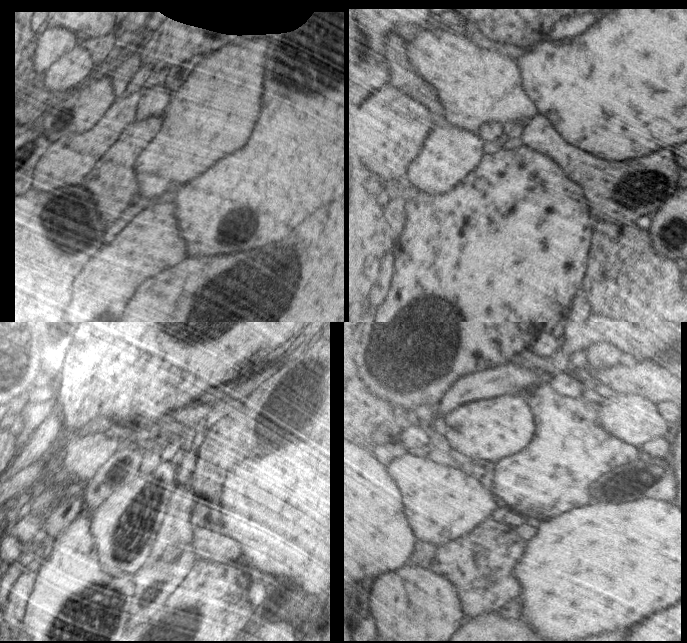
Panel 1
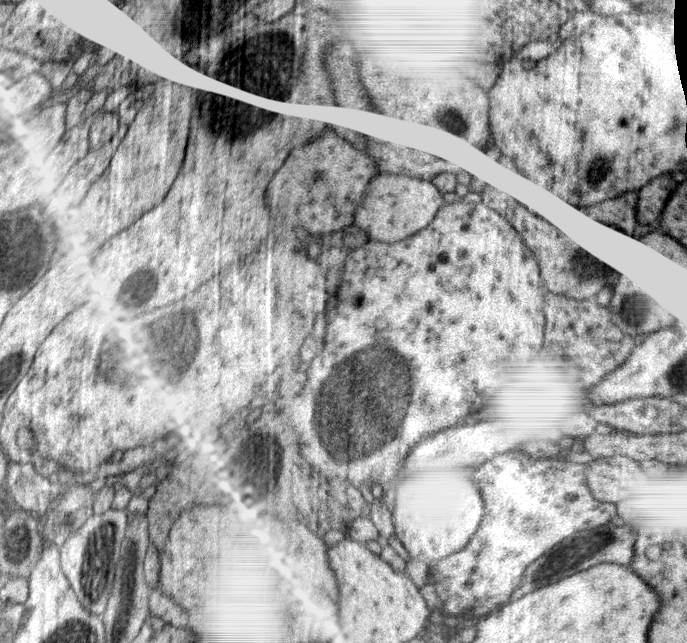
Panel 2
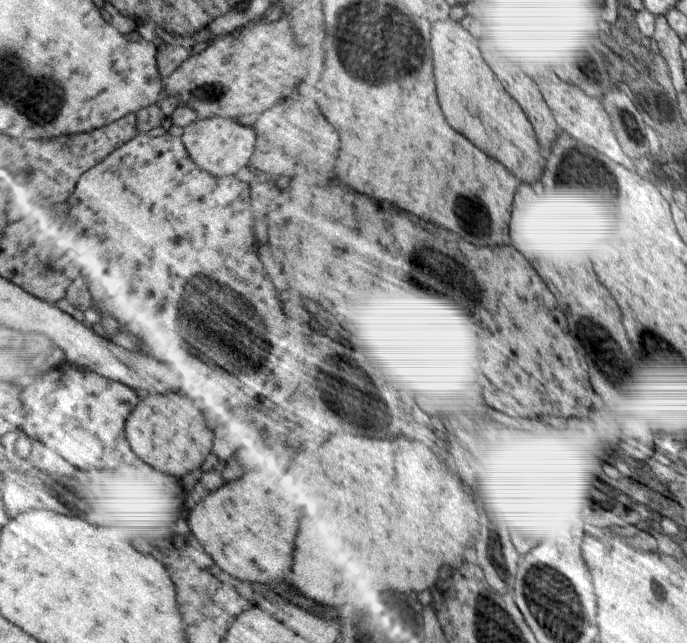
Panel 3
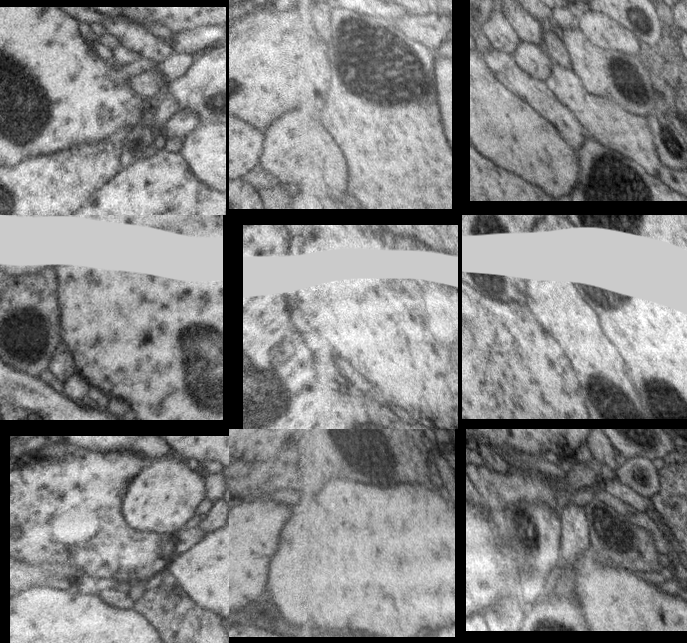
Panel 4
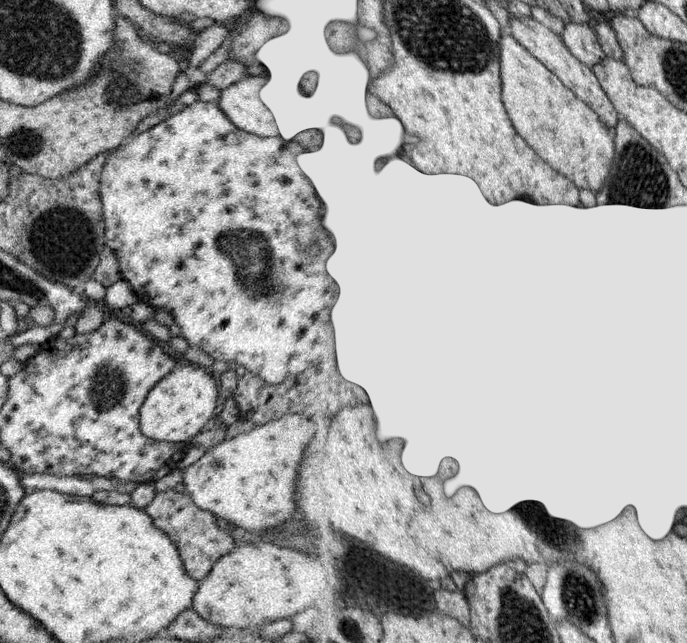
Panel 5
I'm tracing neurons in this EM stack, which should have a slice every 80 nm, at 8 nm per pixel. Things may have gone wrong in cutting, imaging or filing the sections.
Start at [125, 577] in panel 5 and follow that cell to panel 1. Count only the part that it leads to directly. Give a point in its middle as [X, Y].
[599, 566]

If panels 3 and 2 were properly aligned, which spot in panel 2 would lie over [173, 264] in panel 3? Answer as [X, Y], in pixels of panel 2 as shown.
[416, 333]

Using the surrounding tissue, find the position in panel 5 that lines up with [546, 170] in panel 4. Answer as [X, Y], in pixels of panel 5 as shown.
[570, 156]

